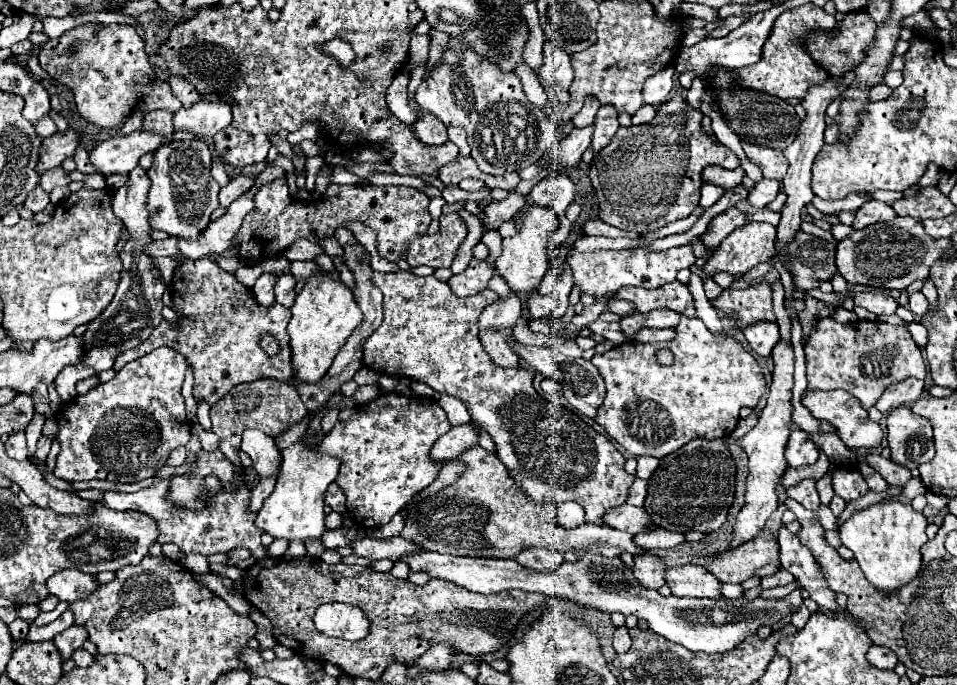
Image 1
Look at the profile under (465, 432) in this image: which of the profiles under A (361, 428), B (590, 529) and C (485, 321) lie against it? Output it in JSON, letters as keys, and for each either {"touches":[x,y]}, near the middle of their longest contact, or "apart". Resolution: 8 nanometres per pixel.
{"A":{"touches":[433,444]},"B":{"touches":[466,449]},"C":"apart"}

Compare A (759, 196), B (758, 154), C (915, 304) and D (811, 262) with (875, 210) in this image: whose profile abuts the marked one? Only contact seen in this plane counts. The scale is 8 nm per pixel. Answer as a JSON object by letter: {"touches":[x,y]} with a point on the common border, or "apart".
{"A":"apart","B":"apart","C":"apart","D":"apart"}

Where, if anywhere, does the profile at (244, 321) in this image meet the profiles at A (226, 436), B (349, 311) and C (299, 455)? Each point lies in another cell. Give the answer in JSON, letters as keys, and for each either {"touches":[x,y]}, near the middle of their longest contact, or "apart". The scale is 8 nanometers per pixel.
{"A":{"touches":[251,382]},"B":{"touches":[289,345]},"C":"apart"}

